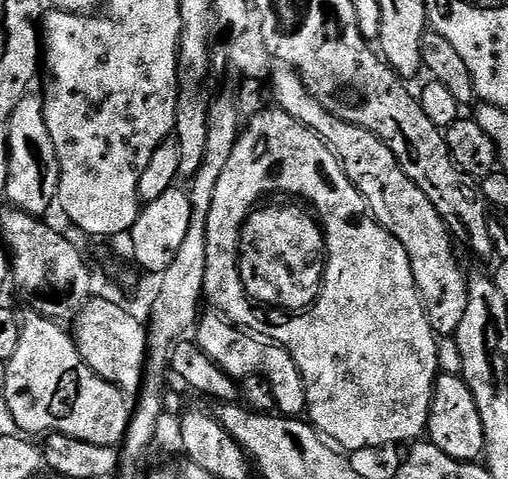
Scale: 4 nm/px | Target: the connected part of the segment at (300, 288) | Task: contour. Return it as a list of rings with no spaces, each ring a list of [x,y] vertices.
[[[286,207],[257,208],[242,226],[239,241],[239,273],[246,295],[255,304],[284,309],[287,313],[305,312],[317,302],[325,276],[326,239],[321,224],[311,215]]]

